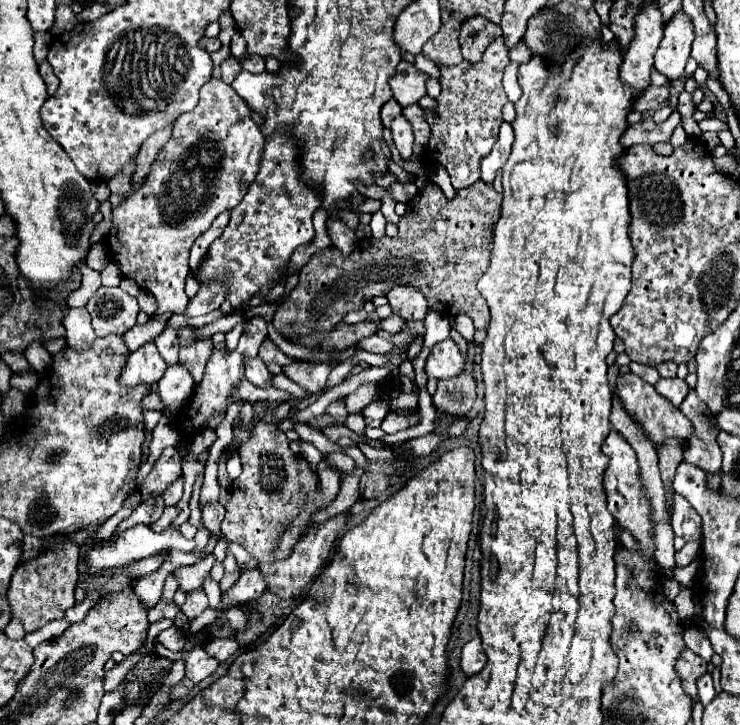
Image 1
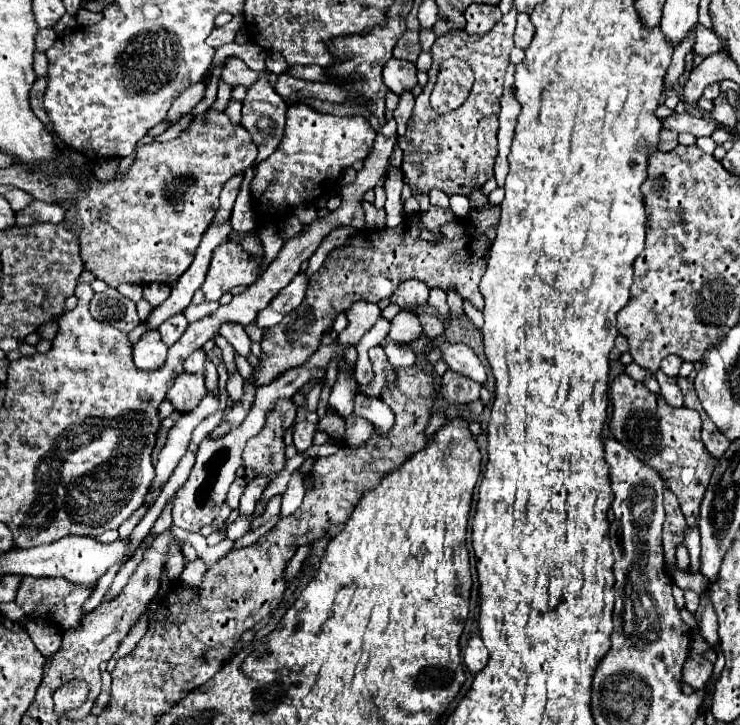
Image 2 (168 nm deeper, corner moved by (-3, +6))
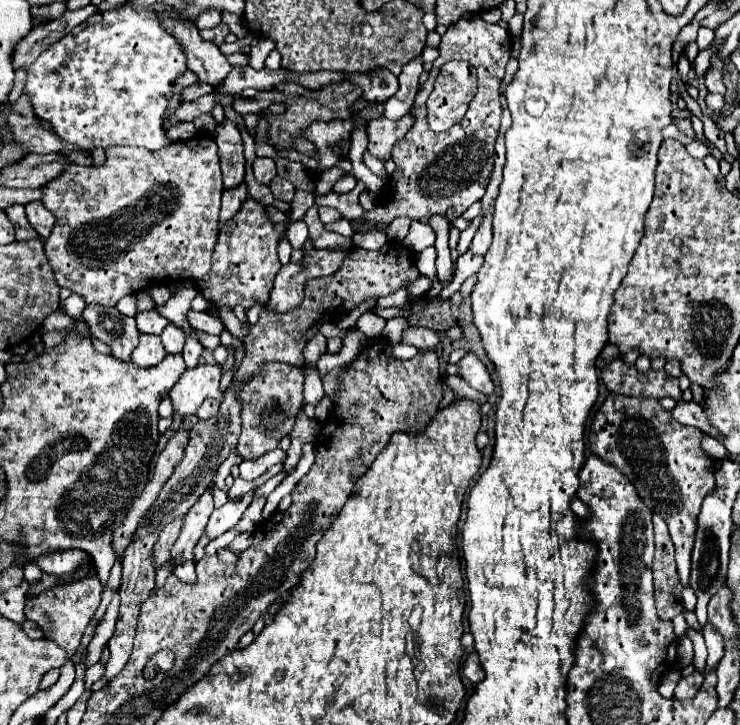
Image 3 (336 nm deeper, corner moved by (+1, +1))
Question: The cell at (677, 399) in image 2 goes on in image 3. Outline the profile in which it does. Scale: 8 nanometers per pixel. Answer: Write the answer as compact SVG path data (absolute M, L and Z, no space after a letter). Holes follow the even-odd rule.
M679 401L675 405L675 409L671 411L671 415L673 415L673 419L677 419L683 425L693 425L699 431L707 431L709 435L717 437L715 431L711 429L711 425L707 423L707 417L705 417L703 409L695 401Z

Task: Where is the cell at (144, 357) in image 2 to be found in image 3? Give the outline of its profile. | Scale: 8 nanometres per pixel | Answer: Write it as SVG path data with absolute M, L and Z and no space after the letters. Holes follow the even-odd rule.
M141 335L139 345L133 349L131 361L137 367L155 367L165 359L167 351L161 345L161 339L157 335Z

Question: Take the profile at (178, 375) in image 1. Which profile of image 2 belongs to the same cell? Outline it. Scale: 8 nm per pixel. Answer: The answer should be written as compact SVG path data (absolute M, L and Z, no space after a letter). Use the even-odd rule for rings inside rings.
M195 350L187 360L185 360L185 372L203 372L205 366L205 352Z

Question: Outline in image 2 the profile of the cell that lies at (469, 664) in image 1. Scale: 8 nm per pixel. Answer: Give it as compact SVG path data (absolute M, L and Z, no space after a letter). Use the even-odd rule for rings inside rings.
M473 636L473 638L469 640L469 644L467 644L467 648L465 648L463 660L465 660L467 668L469 668L473 674L477 674L479 670L485 668L487 660L489 660L489 654L487 654L487 648L485 648L485 644L483 644L483 640L481 640L479 636Z

